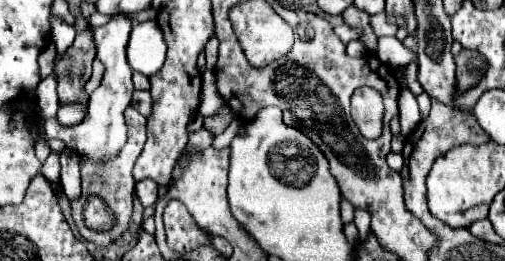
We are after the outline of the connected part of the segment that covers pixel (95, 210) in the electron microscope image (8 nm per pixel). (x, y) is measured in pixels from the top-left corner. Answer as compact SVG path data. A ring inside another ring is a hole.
M91 195L87 199L85 211L83 211L83 221L85 221L85 227L91 231L109 231L115 227L113 211L97 195Z

